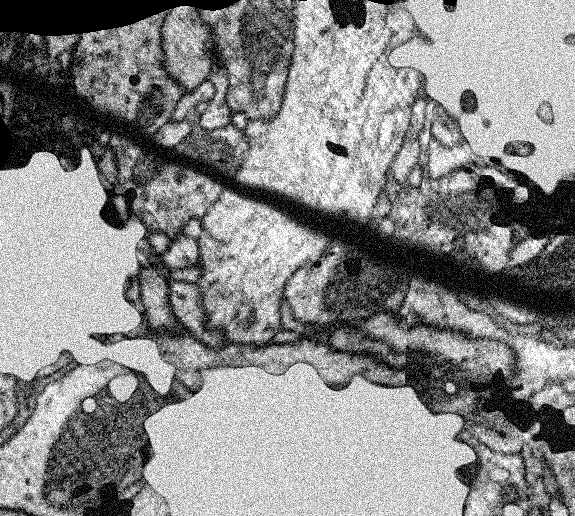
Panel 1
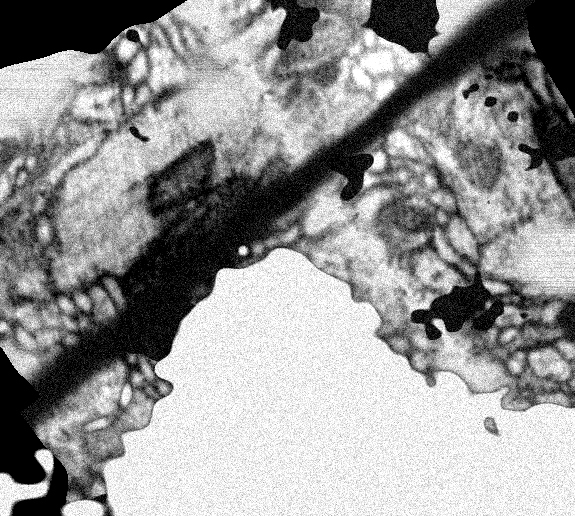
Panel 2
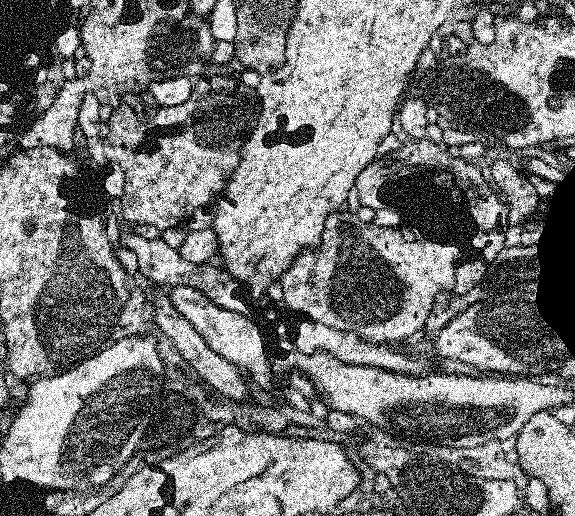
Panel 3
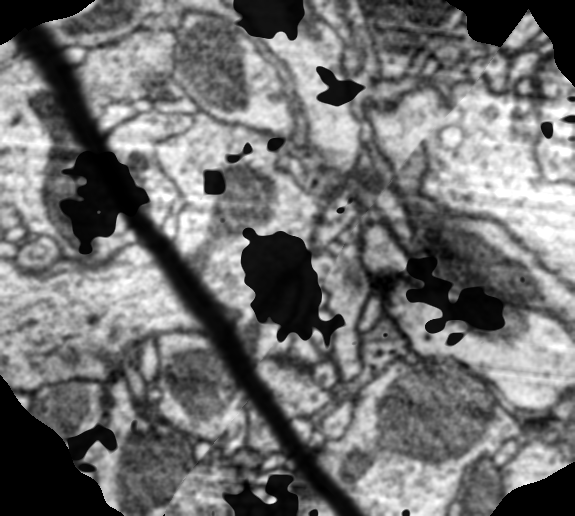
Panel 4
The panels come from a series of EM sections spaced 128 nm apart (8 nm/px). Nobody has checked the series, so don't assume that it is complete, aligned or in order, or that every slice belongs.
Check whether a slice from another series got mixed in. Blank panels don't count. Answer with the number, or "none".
none

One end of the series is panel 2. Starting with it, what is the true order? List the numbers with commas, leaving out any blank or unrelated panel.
2, 4, 3, 1

